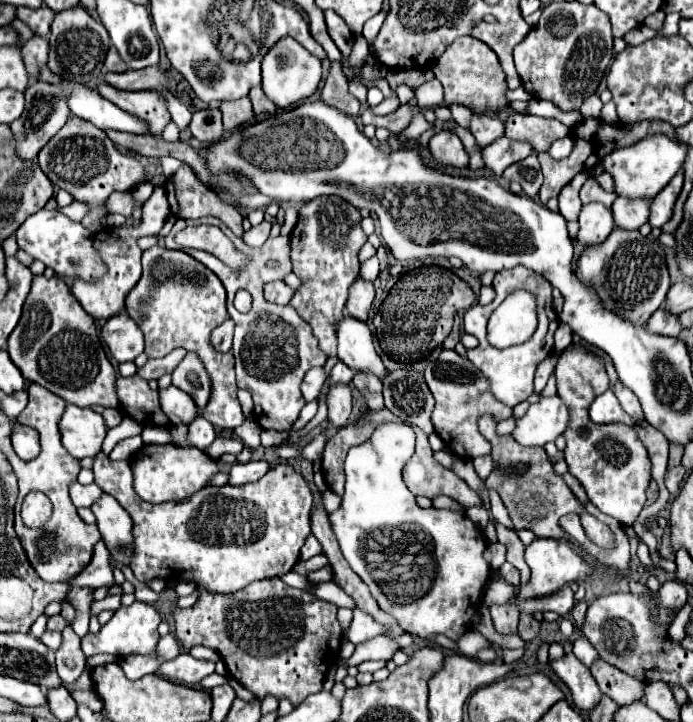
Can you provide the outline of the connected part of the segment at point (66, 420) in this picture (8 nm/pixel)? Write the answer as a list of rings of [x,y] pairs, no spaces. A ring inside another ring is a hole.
[[[67,404],[59,420],[59,432],[65,450],[73,458],[81,460],[87,456],[95,456],[101,450],[107,426],[103,422],[103,416],[93,412],[91,408]]]

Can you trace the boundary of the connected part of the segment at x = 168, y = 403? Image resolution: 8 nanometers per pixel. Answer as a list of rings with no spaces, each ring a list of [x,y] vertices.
[[[169,386],[167,390],[159,390],[159,396],[161,396],[161,410],[167,414],[171,424],[189,426],[199,416],[195,402],[183,390]]]

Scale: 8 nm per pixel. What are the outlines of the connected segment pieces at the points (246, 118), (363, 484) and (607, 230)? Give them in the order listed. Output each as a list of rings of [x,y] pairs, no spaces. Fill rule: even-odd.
[[[247,96],[241,100],[233,100],[233,102],[219,102],[219,110],[223,112],[225,130],[241,128],[243,124],[249,124],[255,116],[251,108],[251,100]]]
[[[381,424],[371,440],[349,450],[345,458],[345,494],[341,508],[329,514],[333,532],[339,540],[341,552],[351,568],[369,586],[371,596],[379,608],[391,614],[397,624],[419,638],[431,638],[433,634],[445,634],[453,642],[471,628],[471,618],[481,604],[481,592],[491,576],[491,566],[485,562],[483,552],[487,542],[483,532],[467,518],[465,510],[437,510],[419,508],[416,497],[402,480],[402,470],[415,450],[416,437],[406,424]]]
[[[591,202],[581,208],[577,240],[583,242],[585,246],[599,244],[611,234],[613,228],[615,228],[615,222],[613,222],[611,210],[599,202]]]

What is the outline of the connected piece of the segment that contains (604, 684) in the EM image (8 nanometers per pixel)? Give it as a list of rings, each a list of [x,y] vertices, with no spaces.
[[[597,660],[591,666],[591,674],[597,680],[599,688],[603,690],[603,694],[613,698],[619,706],[643,700],[643,684],[633,676],[627,676],[625,672],[613,668],[611,664]]]

